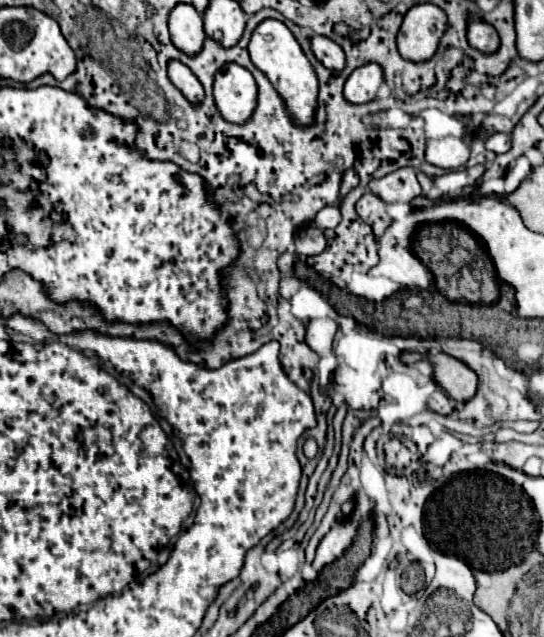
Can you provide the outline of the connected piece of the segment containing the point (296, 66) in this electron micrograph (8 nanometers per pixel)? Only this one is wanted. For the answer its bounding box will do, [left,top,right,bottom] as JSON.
[249,18,317,124]

